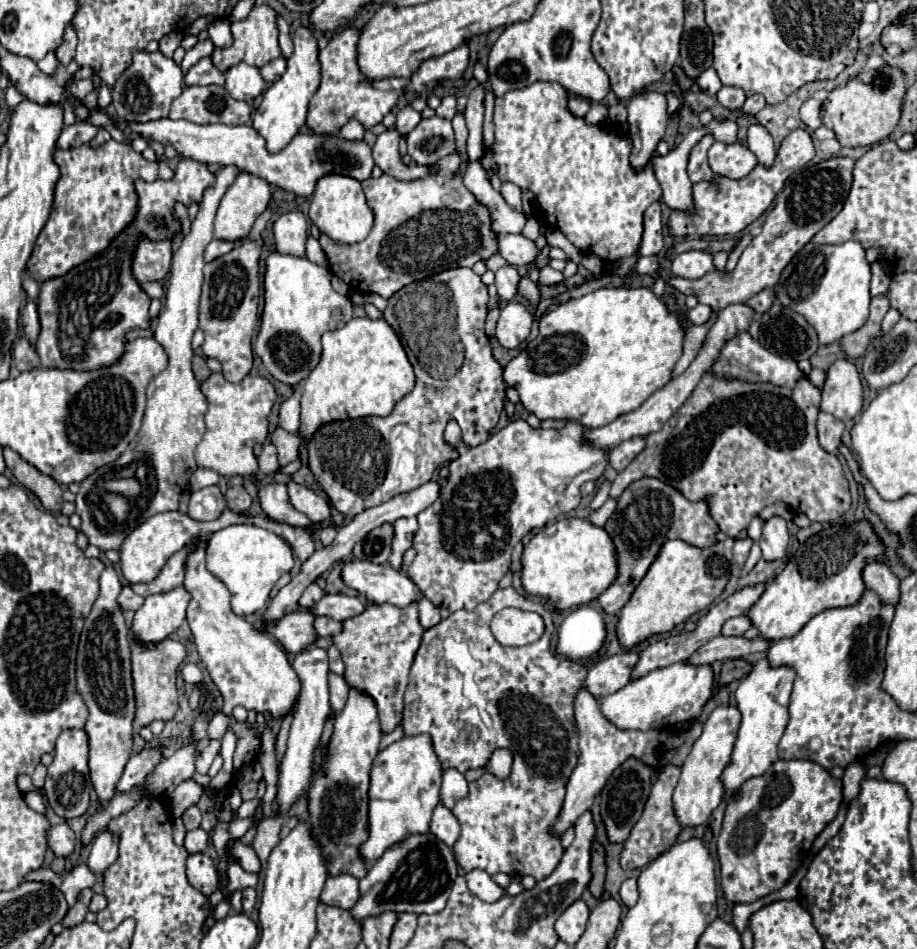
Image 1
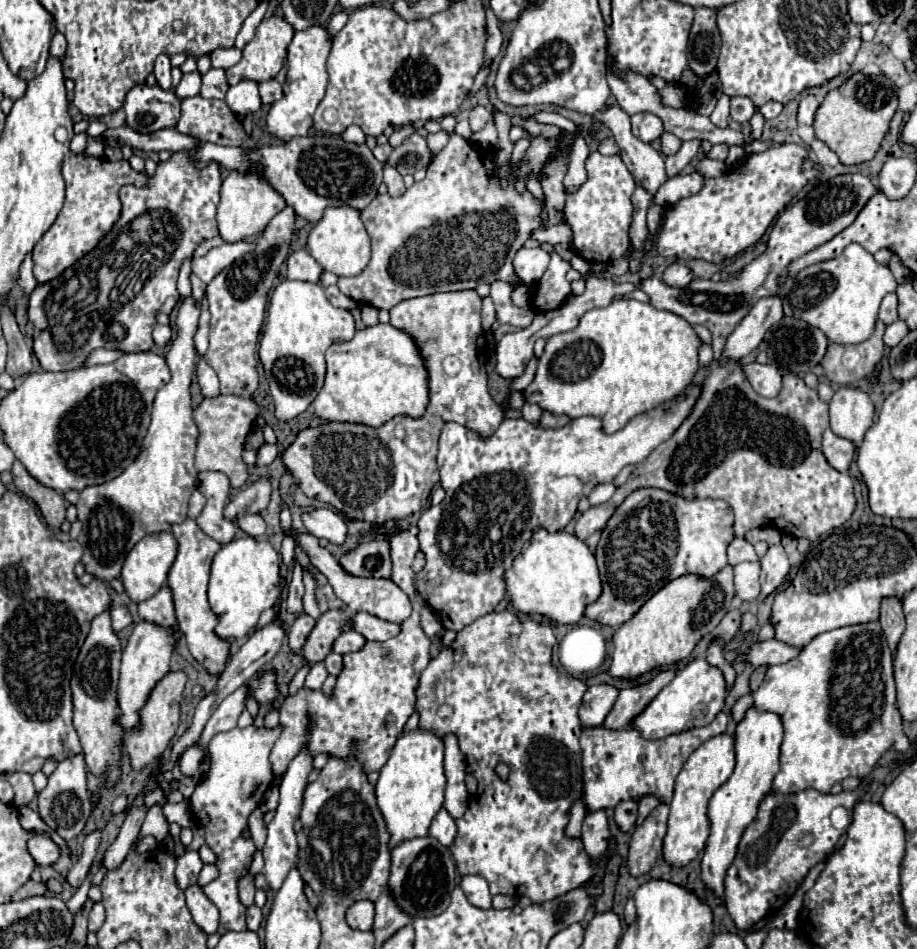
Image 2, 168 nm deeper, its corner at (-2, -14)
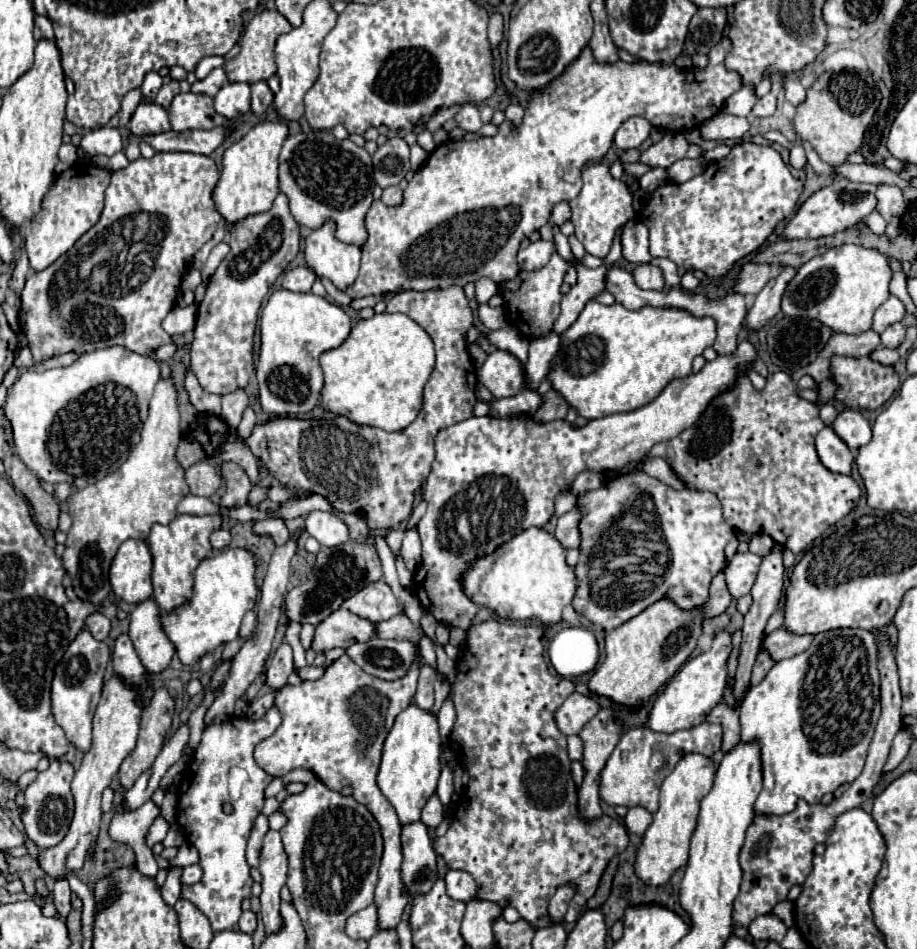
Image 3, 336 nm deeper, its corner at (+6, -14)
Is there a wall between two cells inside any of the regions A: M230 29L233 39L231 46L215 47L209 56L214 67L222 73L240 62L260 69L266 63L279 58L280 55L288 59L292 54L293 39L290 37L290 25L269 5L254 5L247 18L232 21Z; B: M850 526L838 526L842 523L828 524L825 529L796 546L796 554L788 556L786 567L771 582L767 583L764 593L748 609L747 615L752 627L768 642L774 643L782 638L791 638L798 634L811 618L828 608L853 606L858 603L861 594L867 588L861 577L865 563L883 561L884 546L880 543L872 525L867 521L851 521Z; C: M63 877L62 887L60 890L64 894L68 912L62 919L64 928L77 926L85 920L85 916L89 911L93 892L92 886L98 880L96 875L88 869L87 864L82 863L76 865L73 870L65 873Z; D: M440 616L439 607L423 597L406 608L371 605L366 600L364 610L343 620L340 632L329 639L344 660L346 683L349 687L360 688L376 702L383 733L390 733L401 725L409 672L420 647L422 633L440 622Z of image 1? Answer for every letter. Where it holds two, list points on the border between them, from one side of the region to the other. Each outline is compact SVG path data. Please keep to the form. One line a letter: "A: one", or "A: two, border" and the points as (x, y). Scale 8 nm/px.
A: two, border (277, 15), (275, 23), (281, 55)
B: one
C: two, border (91, 888), (86, 887), (82, 889), (76, 901), (69, 907)
D: two, border (417, 603), (418, 621), (424, 628)

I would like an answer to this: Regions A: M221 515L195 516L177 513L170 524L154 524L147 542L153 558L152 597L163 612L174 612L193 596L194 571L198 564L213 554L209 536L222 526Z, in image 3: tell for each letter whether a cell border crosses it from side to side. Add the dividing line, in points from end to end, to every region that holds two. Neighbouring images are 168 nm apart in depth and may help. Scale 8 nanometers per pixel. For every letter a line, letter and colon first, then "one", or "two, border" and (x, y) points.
A: one

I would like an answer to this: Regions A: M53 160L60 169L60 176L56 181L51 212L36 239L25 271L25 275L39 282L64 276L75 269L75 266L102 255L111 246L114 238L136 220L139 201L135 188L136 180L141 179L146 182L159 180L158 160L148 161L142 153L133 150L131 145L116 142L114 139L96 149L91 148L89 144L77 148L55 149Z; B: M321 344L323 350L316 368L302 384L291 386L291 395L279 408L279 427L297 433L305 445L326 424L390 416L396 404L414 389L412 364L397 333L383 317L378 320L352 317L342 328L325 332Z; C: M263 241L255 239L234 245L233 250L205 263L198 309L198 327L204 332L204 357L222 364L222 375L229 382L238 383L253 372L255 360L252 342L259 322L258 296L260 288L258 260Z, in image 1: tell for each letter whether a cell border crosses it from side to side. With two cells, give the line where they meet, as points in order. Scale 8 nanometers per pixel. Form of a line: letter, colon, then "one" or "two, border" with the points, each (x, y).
A: one
B: two, border (302, 384), (300, 408), (297, 432)
C: one

